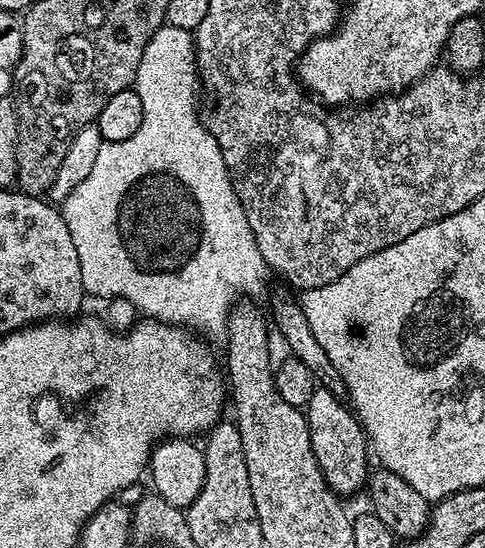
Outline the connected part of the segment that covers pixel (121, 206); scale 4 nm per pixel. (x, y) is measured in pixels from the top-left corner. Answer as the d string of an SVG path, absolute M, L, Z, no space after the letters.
M168 23L157 29L143 51L135 88L139 99L143 99L143 123L139 123L139 131L135 131L131 139L123 139L119 143L110 141L102 143L99 155L91 166L91 175L87 175L87 179L83 179L83 183L79 183L79 187L75 187L75 191L71 191L71 195L67 195L63 203L67 231L71 231L71 239L75 239L75 252L79 254L79 271L83 271L83 287L90 298L122 297L130 300L138 314L154 321L164 321L167 325L184 327L198 334L205 332L224 334L229 310L241 299L237 297L246 293L249 296L246 298L253 299L256 293L263 292L265 276L270 276L271 270L255 243L251 223L247 223L247 215L243 211L243 203L239 203L239 195L233 190L234 180L229 176L227 167L223 163L219 143L205 128L205 122L199 116L199 78L194 34L183 27L175 27Z

